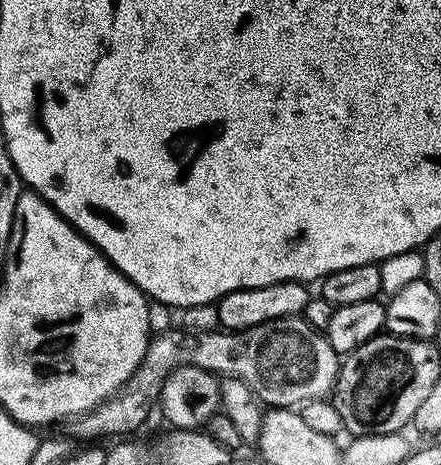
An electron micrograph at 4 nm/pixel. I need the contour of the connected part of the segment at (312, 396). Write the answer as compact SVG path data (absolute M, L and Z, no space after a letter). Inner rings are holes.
M302 315L298 316L286 316L280 320L270 320L265 322L261 326L253 326L249 330L241 330L240 332L229 332L226 330L216 330L213 332L186 332L176 326L169 327L168 332L163 332L152 335L147 341L147 349L145 350L145 358L141 358L141 362L137 366L137 370L128 380L125 381L123 387L119 389L115 395L110 396L108 400L102 400L95 408L91 408L88 412L82 412L76 416L68 416L66 420L62 421L61 432L64 437L70 438L72 441L78 442L78 440L89 440L85 442L99 442L102 436L115 436L111 438L127 438L130 432L135 432L143 423L147 420L147 415L150 414L151 408L147 404L153 403L153 405L160 399L162 394L162 386L165 384L165 380L171 371L177 370L178 367L189 366L200 367L201 370L209 371L214 374L218 374L220 377L232 376L237 378L241 382L245 382L245 386L249 386L249 390L253 390L255 397L259 399L259 403L264 406L270 406L271 408L290 408L292 410L298 409L304 404L313 402L314 400L326 400L335 391L335 383L339 377L339 366L341 363L340 353L333 350L333 346L329 346L326 335L320 329L314 328L309 321L305 320Z

